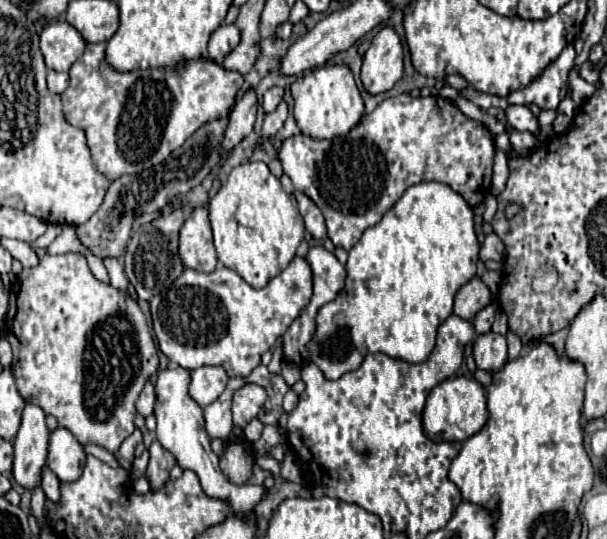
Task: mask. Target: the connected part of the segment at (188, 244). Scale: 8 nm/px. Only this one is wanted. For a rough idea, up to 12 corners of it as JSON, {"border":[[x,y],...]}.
{"border":[[194,208],[180,228],[186,268],[218,264],[206,208]]}

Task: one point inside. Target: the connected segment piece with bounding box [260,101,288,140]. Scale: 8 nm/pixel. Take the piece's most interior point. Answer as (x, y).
(274, 120)

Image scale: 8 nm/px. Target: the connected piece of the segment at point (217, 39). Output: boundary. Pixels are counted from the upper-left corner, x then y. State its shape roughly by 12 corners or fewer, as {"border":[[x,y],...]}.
{"border":[[234,24],[220,26],[208,42],[208,58],[222,64],[240,42]]}

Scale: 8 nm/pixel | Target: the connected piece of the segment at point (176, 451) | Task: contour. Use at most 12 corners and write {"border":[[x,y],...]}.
{"border":[[190,370],[156,378],[156,438],[210,498],[244,516],[266,486],[234,486],[188,394]]}

